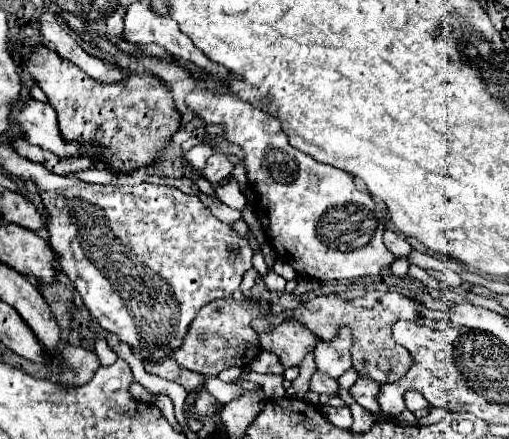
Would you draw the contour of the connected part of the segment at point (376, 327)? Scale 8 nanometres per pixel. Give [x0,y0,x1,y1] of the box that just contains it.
[293,290,451,382]

